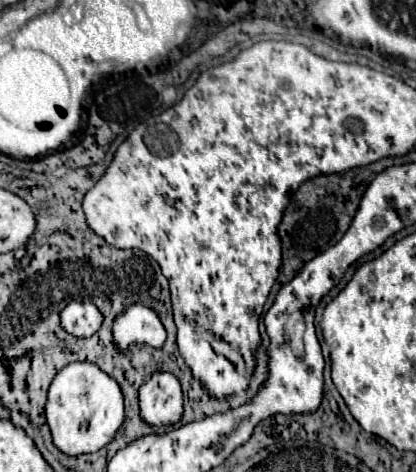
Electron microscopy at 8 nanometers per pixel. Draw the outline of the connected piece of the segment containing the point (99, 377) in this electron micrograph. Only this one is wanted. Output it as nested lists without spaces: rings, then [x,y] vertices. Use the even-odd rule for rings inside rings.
[[[71,362],[53,378],[47,404],[47,424],[51,428],[53,444],[67,456],[89,454],[105,448],[125,420],[125,404],[119,384],[91,362]]]

